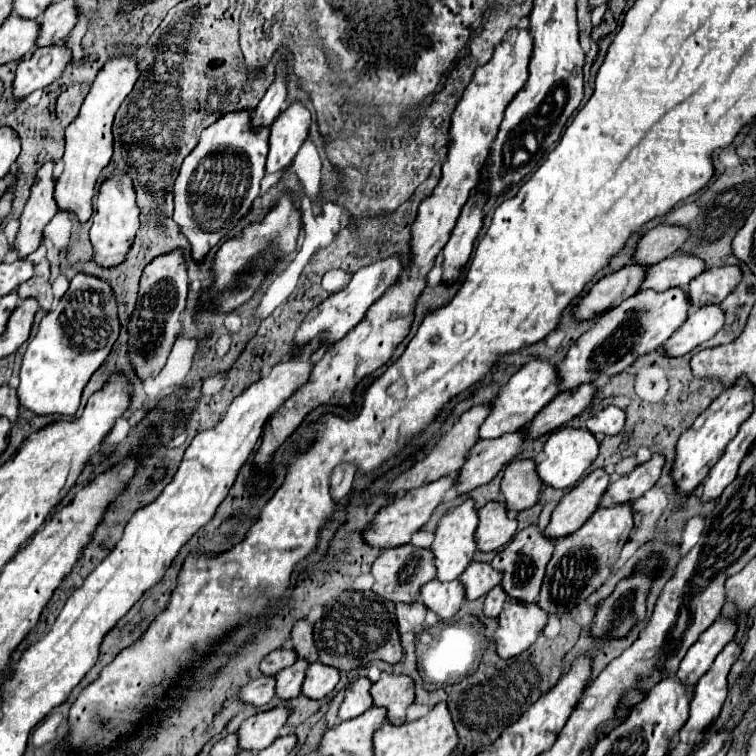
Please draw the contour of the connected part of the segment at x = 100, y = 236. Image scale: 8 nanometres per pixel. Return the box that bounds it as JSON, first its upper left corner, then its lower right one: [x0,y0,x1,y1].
[90,174,140,268]

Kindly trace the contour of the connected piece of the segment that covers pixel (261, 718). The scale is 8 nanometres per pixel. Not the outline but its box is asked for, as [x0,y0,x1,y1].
[236,708,288,752]

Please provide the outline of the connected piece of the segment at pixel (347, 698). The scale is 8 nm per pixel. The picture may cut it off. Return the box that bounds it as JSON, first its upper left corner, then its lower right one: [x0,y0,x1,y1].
[338,678,372,720]

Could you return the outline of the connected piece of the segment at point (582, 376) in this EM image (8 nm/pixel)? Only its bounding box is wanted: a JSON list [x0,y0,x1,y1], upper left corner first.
[556,288,688,392]

